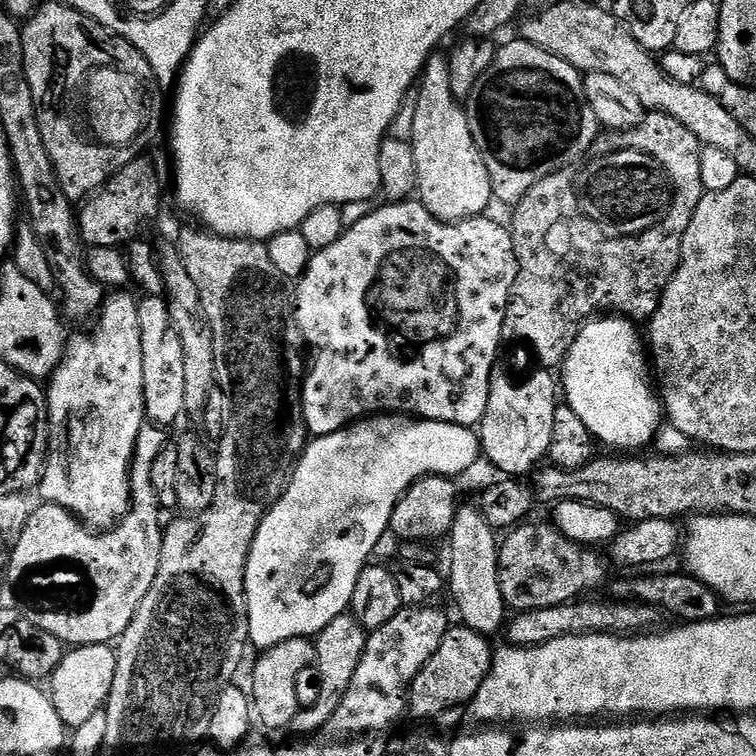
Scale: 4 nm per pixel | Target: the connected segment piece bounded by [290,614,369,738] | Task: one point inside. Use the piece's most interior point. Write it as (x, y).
(339, 647)

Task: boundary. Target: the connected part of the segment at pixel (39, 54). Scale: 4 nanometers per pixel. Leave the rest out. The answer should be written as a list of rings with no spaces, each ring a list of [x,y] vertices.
[[[56,2],[56,4],[41,3],[36,11],[27,17],[26,23],[23,25],[22,54],[24,55],[26,78],[30,82],[30,94],[34,94],[38,126],[42,129],[42,142],[46,142],[46,154],[50,154],[50,162],[54,162],[54,170],[58,174],[58,182],[62,186],[62,190],[68,200],[73,202],[87,201],[100,192],[108,183],[108,180],[118,174],[124,166],[134,162],[134,158],[138,158],[143,152],[149,151],[155,145],[152,143],[155,142],[156,135],[160,132],[160,123],[163,120],[165,123],[166,120],[166,112],[164,116],[164,100],[160,97],[162,85],[157,82],[154,70],[150,70],[150,62],[129,40],[123,40],[120,36],[114,36],[112,31],[106,26],[94,22],[94,18],[90,18],[62,2]]]

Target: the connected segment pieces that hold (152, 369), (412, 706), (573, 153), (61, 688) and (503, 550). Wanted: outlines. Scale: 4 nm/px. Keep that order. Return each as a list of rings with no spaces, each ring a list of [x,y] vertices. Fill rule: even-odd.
[[[144,296],[139,301],[138,326],[142,329],[142,382],[144,415],[151,423],[169,426],[185,415],[184,389],[186,358],[182,342],[172,325],[168,301],[164,296]]]
[[[449,627],[446,638],[442,638],[442,646],[434,650],[430,662],[422,666],[418,678],[414,678],[410,686],[408,712],[411,719],[413,716],[416,722],[432,722],[448,710],[471,704],[492,669],[494,648],[488,644],[491,644],[489,637],[481,632],[475,632],[472,628]]]
[[[513,38],[509,44],[501,43],[497,47],[490,70],[478,78],[478,86],[474,86],[466,101],[470,134],[489,171],[492,195],[497,201],[509,206],[519,204],[531,188],[542,182],[542,178],[571,169],[571,164],[579,165],[585,159],[583,156],[593,151],[602,127],[587,101],[584,79],[579,70],[570,66],[570,62],[562,62],[562,58],[525,40]]]
[[[81,643],[81,648],[65,651],[62,662],[52,672],[50,677],[50,695],[54,710],[58,710],[58,718],[62,718],[65,729],[75,730],[85,725],[94,714],[106,708],[110,686],[114,686],[116,673],[116,648],[112,644]]]
[[[525,522],[509,531],[506,538],[503,537],[502,543],[499,545],[500,550],[500,589],[502,590],[502,598],[504,599],[505,605],[509,609],[516,608],[517,613],[521,612],[533,612],[539,608],[549,608],[550,606],[558,606],[559,604],[570,604],[581,598],[587,597],[595,588],[605,587],[608,572],[604,569],[605,561],[602,559],[600,561],[599,551],[593,550],[591,547],[585,546],[583,544],[578,544],[576,541],[571,540],[569,536],[564,536],[560,533],[559,528],[553,526],[551,523],[548,524],[532,524],[533,522]]]

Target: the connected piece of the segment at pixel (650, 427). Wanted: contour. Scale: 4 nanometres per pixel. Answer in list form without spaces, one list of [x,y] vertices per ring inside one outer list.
[[[604,314],[591,319],[580,329],[574,346],[570,346],[562,365],[563,399],[574,410],[574,414],[582,418],[588,433],[601,445],[609,444],[612,448],[647,449],[644,447],[655,441],[662,427],[662,401],[650,379],[650,360],[646,355],[645,341],[641,333],[640,336],[636,333],[636,328],[633,321],[615,314]]]

